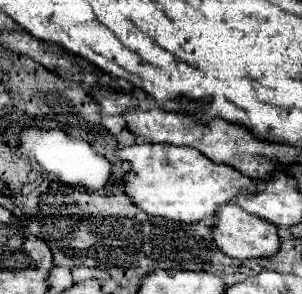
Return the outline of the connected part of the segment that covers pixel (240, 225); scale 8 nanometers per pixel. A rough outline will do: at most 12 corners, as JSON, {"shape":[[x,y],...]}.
{"shape":[[222,206],[212,238],[232,258],[268,258],[278,228]]}

